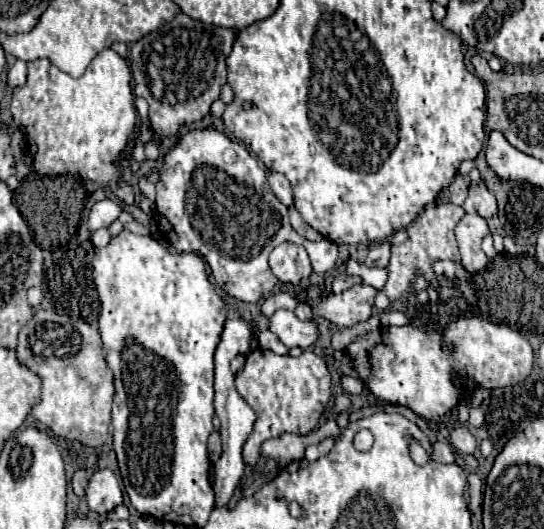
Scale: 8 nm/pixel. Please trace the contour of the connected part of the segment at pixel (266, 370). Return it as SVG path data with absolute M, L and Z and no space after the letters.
M255 349L247 355L243 371L235 377L239 395L255 413L255 425L243 445L243 461L255 465L259 461L259 445L281 433L311 433L331 399L331 375L323 355L303 351L299 357L275 355L269 349Z

